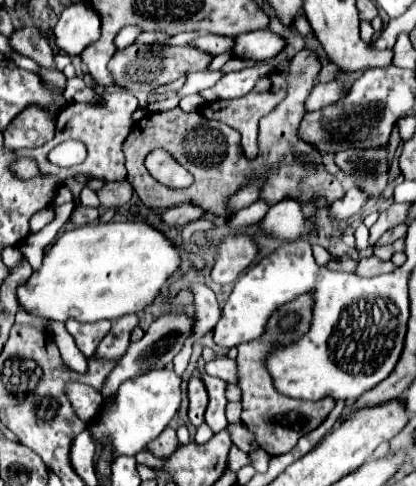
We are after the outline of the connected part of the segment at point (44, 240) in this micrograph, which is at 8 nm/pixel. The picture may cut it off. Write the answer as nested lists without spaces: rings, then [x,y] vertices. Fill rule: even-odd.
[[[74,202],[54,206],[56,214],[54,220],[41,231],[31,234],[20,243],[19,250],[26,257],[33,271],[41,267],[46,248],[56,241],[58,232],[69,219],[73,209]]]

